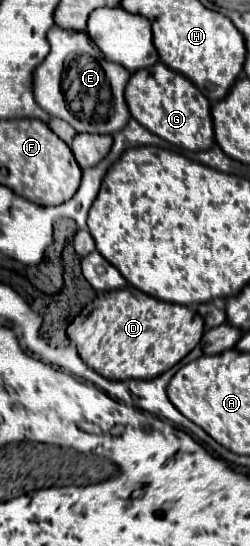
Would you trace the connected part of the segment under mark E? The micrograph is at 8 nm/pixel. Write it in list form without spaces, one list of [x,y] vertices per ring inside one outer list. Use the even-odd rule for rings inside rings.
[[[54,26],[48,32],[48,42],[50,54],[34,70],[34,98],[38,106],[50,116],[66,120],[76,132],[114,134],[122,130],[130,120],[130,110],[124,100],[130,72],[110,62],[86,32]]]

